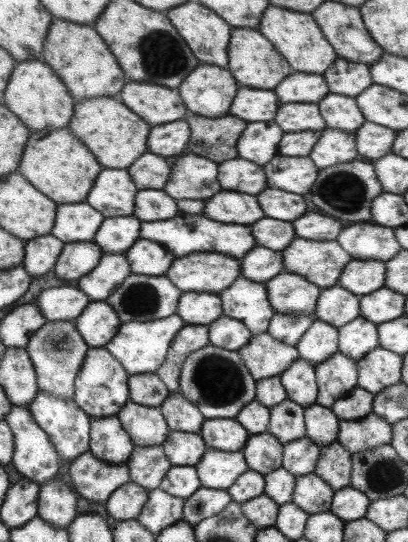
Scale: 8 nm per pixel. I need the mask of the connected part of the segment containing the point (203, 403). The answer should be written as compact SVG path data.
M208 344L191 352L183 361L178 378L178 391L199 409L204 419L234 419L240 408L254 400L255 384L237 351Z

